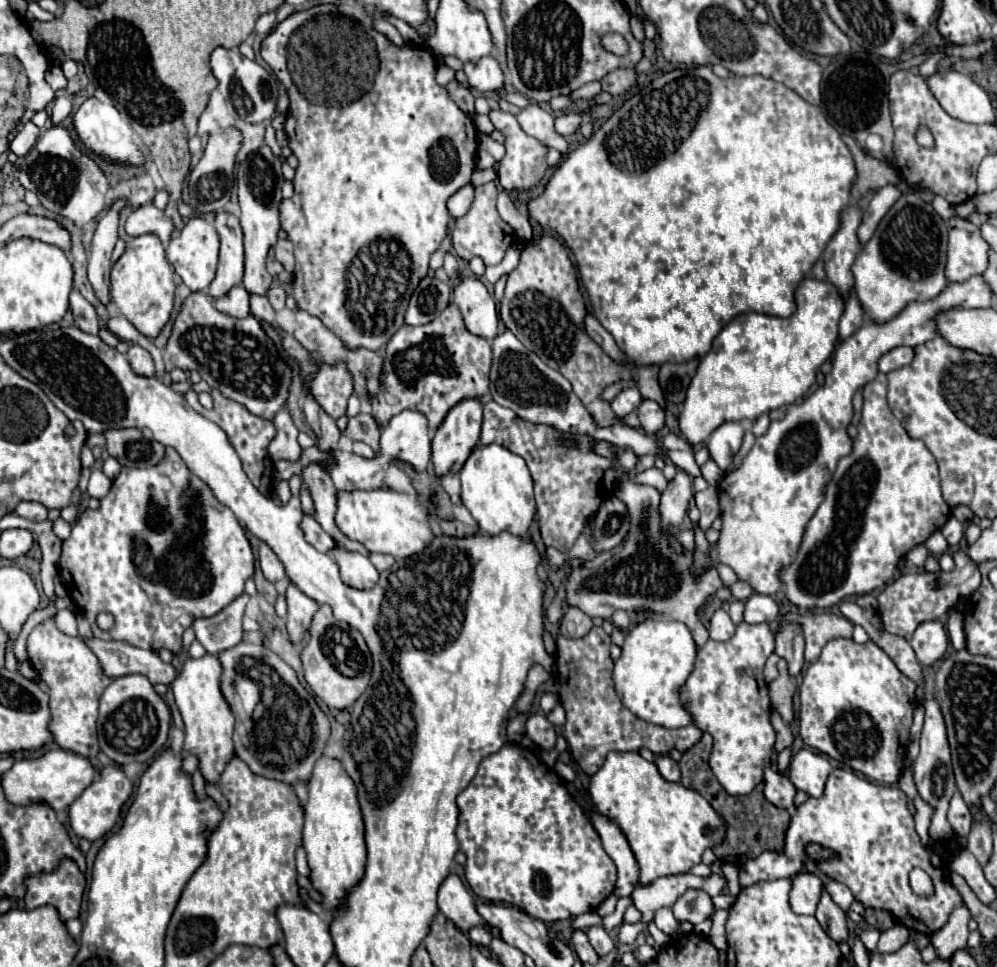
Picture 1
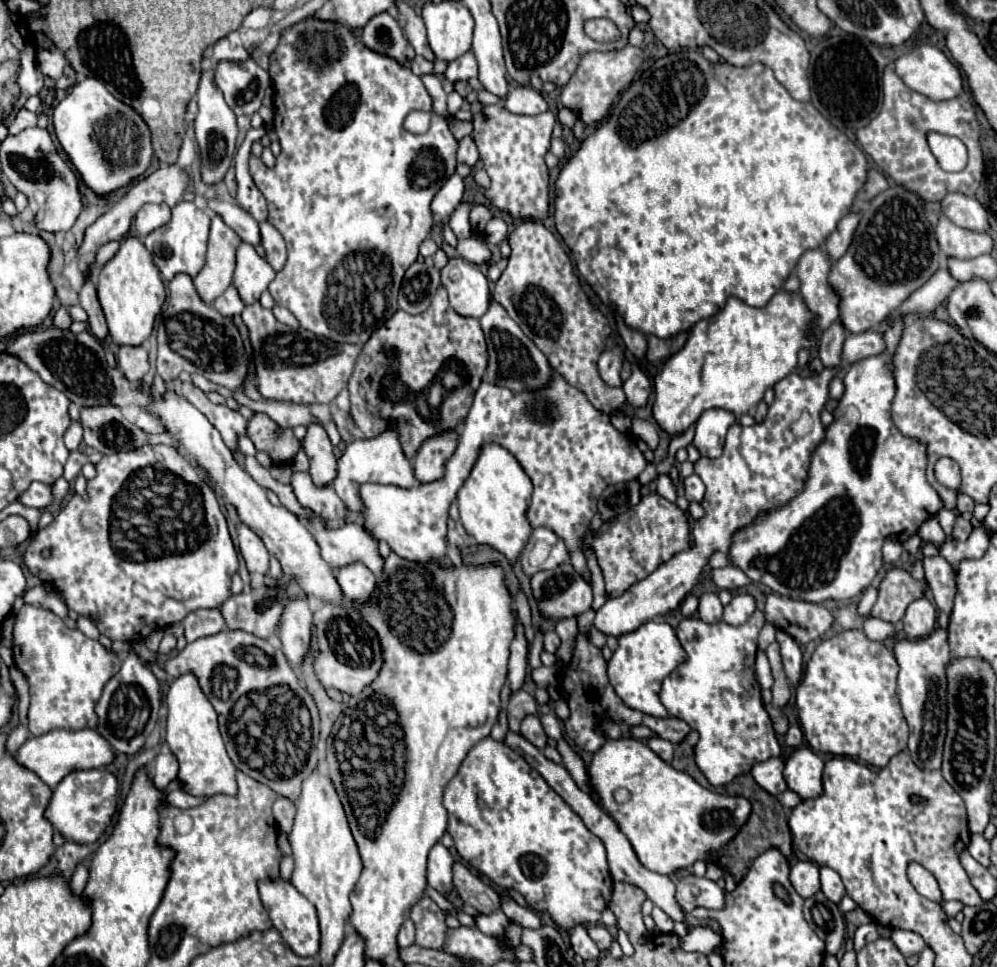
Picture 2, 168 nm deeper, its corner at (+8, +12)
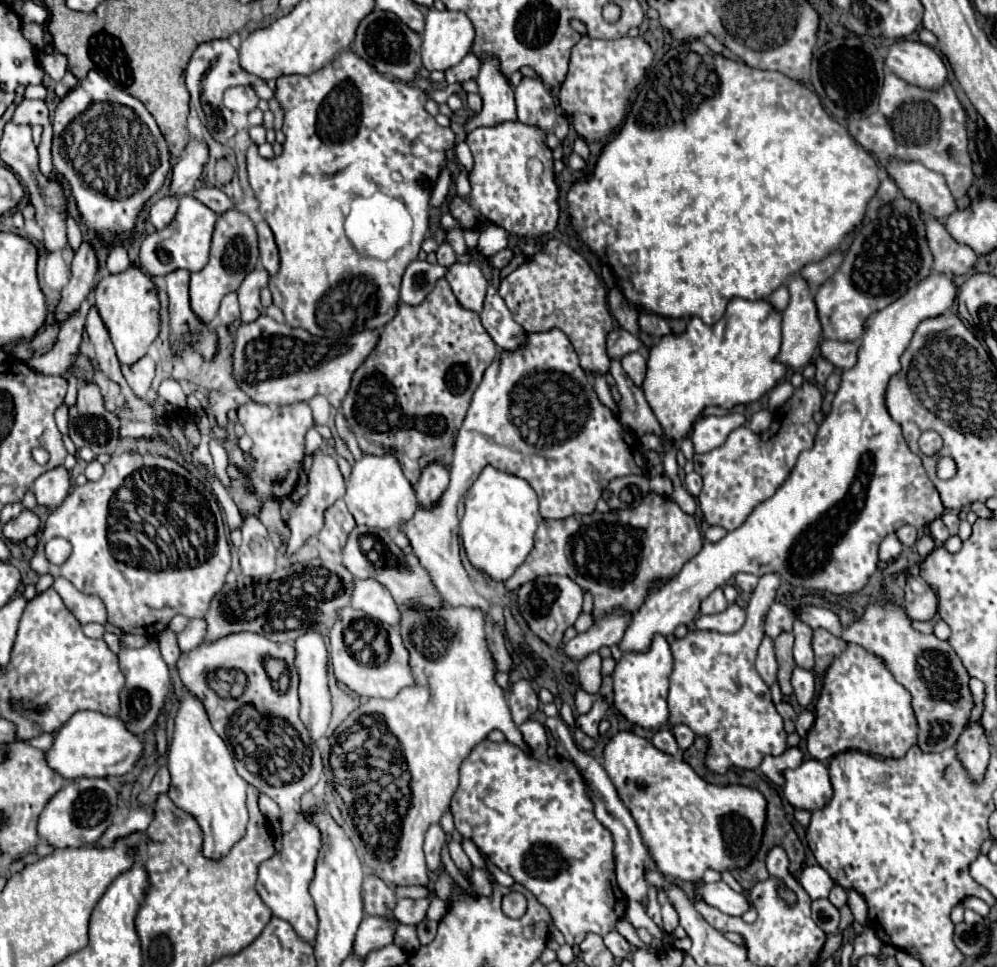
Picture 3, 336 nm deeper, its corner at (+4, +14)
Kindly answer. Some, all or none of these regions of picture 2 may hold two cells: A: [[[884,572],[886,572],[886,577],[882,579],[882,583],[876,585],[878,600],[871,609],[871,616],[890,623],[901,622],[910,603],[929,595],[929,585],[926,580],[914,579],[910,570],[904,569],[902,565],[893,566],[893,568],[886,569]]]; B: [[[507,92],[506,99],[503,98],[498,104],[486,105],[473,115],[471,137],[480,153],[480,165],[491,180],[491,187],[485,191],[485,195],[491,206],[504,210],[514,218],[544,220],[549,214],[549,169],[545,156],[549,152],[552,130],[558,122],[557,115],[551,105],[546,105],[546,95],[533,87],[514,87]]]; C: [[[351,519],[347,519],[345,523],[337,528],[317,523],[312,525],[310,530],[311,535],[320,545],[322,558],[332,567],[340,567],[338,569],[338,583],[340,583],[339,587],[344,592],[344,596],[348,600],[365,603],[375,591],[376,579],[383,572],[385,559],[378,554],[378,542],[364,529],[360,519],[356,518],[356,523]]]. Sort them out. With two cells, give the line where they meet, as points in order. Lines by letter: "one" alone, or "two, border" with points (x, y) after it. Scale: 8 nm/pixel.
A: one
B: two, border (502, 101), (511, 112), (517, 114), (538, 114), (543, 110), (551, 108)
C: two, border (340, 567), (354, 560), (359, 560), (376, 576)

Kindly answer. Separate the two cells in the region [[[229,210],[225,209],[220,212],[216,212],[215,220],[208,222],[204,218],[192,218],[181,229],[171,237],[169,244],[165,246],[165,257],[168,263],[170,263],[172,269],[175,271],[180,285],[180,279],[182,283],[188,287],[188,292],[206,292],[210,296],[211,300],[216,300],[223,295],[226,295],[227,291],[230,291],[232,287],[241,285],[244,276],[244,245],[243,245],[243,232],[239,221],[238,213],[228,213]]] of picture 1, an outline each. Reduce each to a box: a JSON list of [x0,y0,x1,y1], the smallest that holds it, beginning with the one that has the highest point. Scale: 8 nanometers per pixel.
[[208,209,244,300],[165,217,219,291]]

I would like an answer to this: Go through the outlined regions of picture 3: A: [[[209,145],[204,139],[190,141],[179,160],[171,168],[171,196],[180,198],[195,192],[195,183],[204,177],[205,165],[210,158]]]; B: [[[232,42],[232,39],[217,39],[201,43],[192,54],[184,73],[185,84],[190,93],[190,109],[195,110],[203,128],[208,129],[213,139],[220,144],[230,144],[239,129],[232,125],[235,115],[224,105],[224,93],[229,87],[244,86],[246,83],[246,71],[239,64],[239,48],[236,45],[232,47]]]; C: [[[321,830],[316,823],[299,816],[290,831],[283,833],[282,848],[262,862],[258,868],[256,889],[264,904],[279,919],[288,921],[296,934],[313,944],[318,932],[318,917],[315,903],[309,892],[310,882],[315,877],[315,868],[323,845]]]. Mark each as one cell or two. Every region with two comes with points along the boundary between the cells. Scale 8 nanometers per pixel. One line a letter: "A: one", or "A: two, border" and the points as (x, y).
A: one
B: one
C: one

